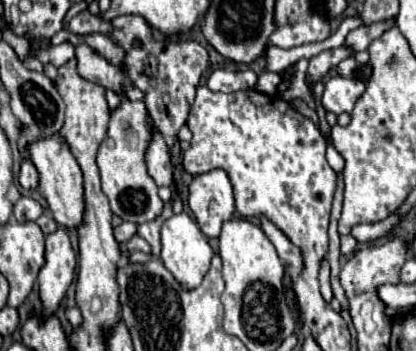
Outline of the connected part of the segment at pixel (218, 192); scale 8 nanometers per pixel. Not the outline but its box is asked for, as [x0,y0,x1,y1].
[188,169,234,237]

